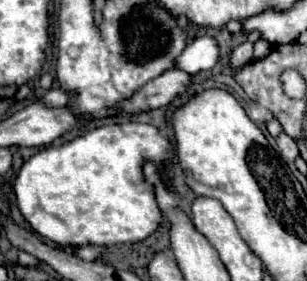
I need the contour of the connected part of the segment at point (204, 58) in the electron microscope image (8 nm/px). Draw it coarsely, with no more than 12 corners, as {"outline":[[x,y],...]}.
{"outline":[[200,36],[176,60],[190,74],[212,70],[218,40]]}

